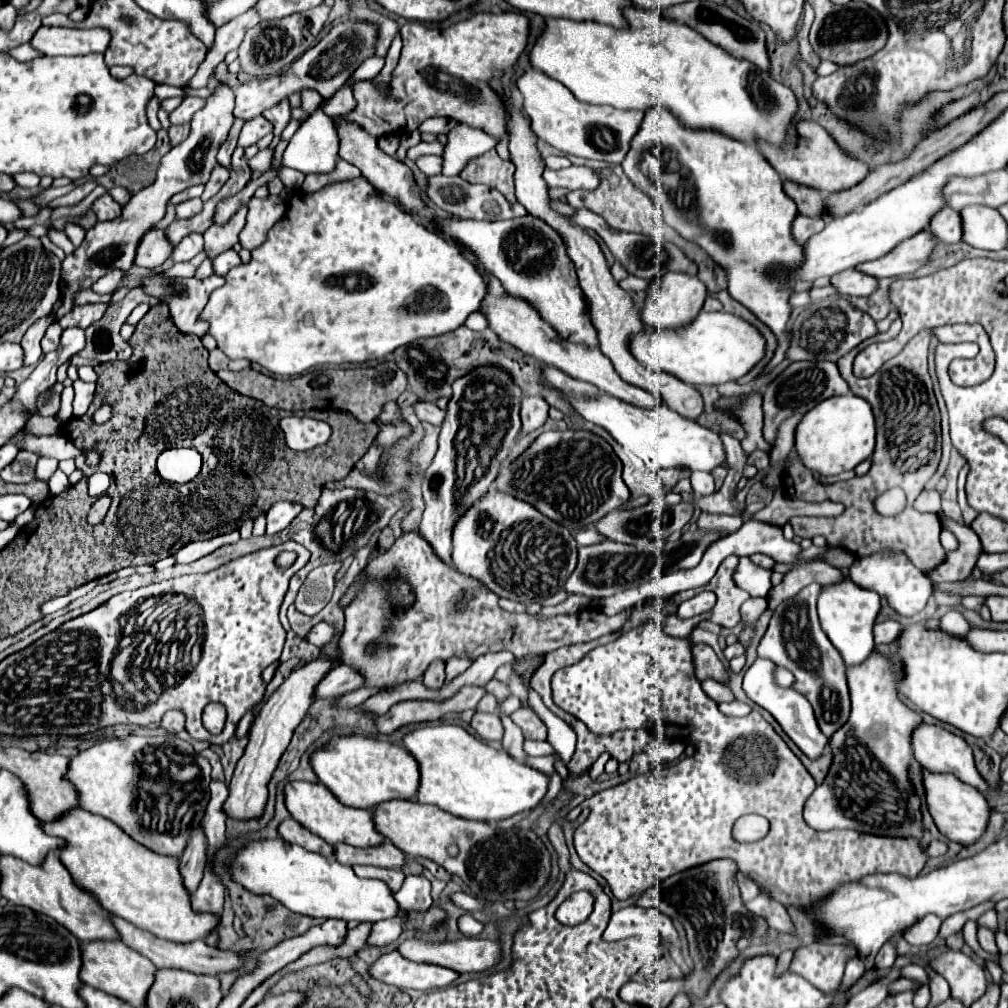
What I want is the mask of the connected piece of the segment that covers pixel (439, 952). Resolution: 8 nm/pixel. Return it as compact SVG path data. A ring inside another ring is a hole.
M411 938L399 946L399 952L409 960L441 964L459 974L491 970L501 958L499 942L483 938L461 938L441 944L427 944Z

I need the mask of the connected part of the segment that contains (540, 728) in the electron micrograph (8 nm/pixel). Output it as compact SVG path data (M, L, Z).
M519 708L511 714L511 720L523 730L525 738L533 740L547 740L547 728L543 720L531 708Z

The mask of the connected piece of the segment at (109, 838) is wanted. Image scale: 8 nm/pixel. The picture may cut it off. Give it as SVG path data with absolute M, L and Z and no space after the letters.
M73 810L61 816L55 824L43 824L43 830L51 836L59 836L67 840L67 846L61 850L61 862L75 878L77 886L89 890L111 914L121 916L135 924L141 930L153 932L157 938L171 940L171 942L193 942L193 940L205 940L209 932L213 932L219 926L219 916L213 916L209 912L193 912L191 908L191 896L185 888L181 874L179 874L179 860L161 856L157 852L147 850L139 842L135 842L131 836L127 836L117 824L111 820L105 820L101 816L89 814L85 810Z

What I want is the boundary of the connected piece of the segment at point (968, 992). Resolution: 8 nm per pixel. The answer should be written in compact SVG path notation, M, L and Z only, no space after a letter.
M943 950L929 956L929 966L951 986L951 994L971 1006L985 992L985 970L961 950Z

